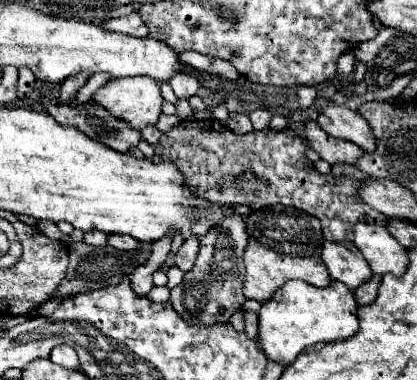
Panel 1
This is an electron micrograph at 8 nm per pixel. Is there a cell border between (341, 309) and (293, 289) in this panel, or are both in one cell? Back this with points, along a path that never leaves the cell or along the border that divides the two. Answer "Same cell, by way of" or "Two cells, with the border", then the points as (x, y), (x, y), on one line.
Same cell, by way of (310, 308)

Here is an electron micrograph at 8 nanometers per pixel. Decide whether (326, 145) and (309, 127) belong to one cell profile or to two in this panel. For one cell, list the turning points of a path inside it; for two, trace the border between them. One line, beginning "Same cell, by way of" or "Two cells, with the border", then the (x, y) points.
Same cell, by way of (318, 137)

